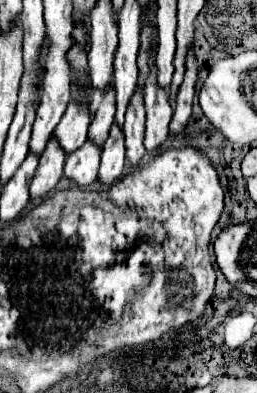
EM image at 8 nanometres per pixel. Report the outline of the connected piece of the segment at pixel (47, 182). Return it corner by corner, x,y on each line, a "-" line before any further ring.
51,138
45,152
39,158
39,166
31,182
33,200
41,200
55,190
57,182
63,178
63,164
65,164
65,154
61,152
59,144

